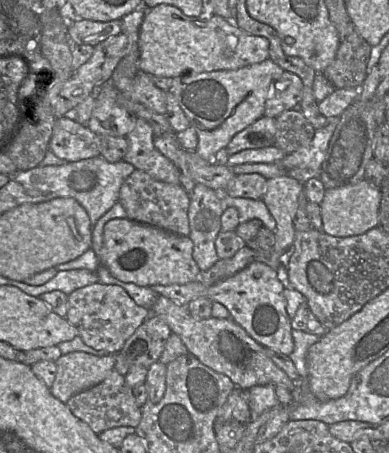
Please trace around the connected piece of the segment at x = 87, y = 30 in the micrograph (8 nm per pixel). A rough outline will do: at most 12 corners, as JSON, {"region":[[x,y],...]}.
{"region":[[74,18],[73,45],[96,46],[122,33],[121,20],[98,22]]}

